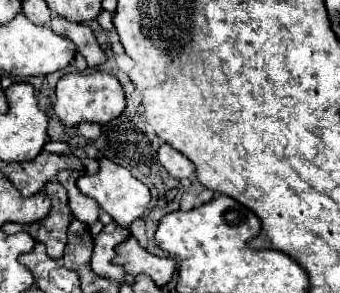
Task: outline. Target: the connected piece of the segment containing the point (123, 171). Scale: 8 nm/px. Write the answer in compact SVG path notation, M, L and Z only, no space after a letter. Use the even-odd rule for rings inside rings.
M100 158L98 164L100 164L100 170L96 174L92 174L92 176L88 176L88 174L86 176L80 176L76 180L76 186L78 186L78 190L84 196L96 200L96 204L100 204L102 210L108 212L114 218L116 224L120 224L124 228L130 228L130 224L146 212L148 202L150 202L150 190L140 180L136 180L130 174L128 168L122 168L122 166L114 164L108 158Z

